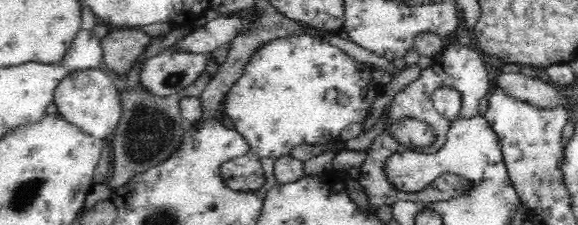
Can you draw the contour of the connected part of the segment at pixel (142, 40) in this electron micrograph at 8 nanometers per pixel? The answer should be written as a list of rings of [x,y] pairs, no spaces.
[[[139,29],[111,30],[101,39],[103,66],[113,77],[125,77],[151,45],[151,36]]]

